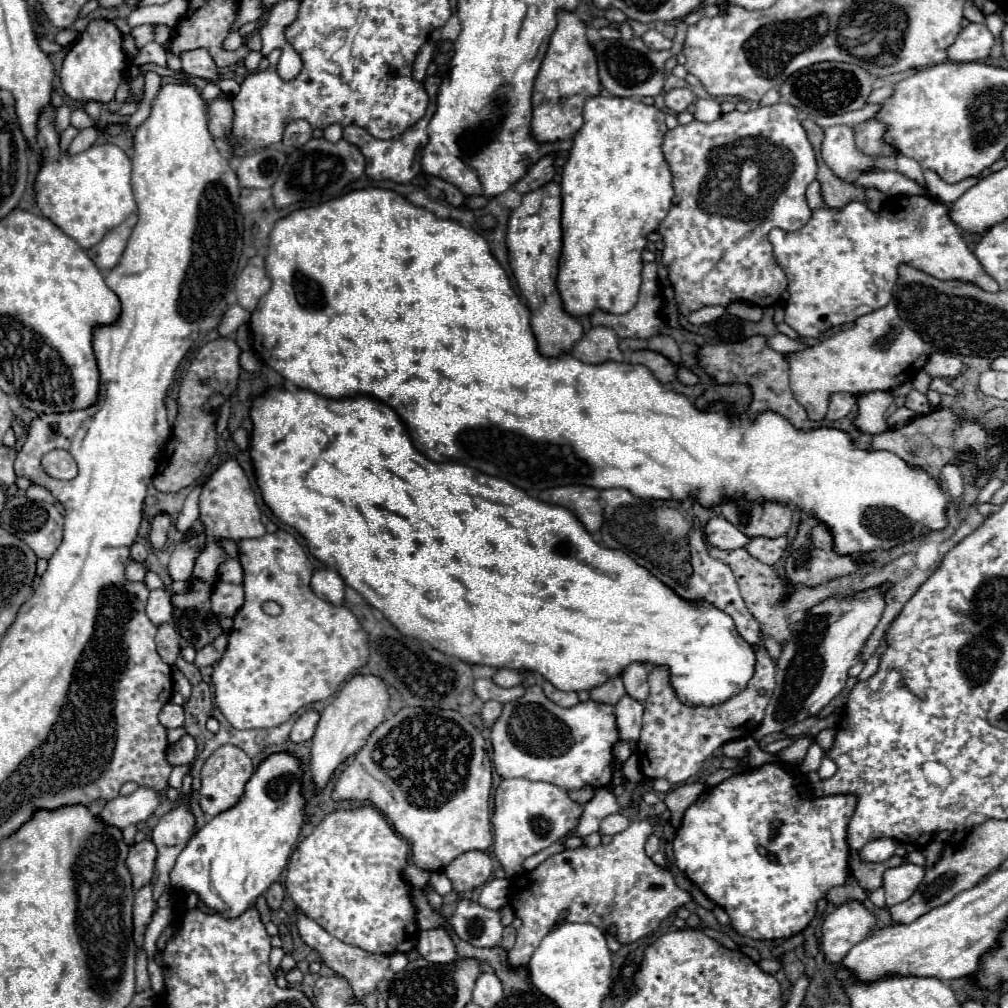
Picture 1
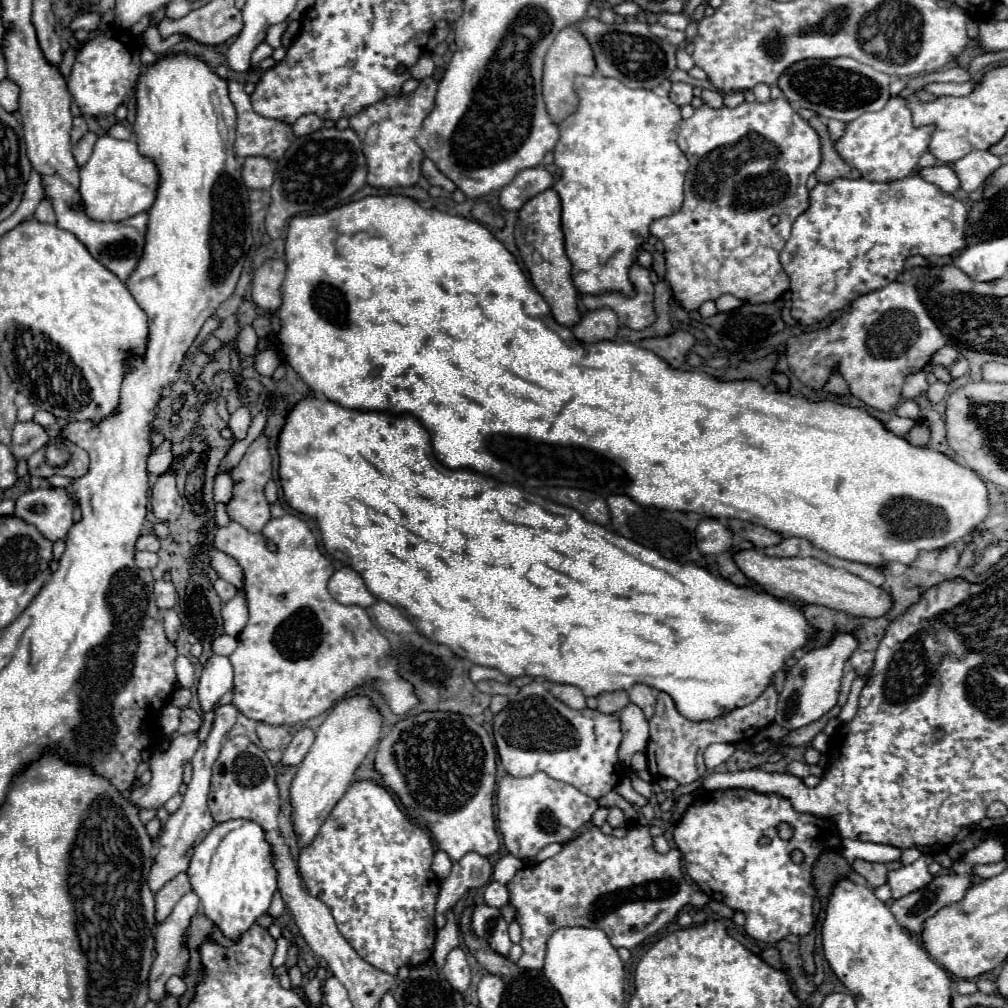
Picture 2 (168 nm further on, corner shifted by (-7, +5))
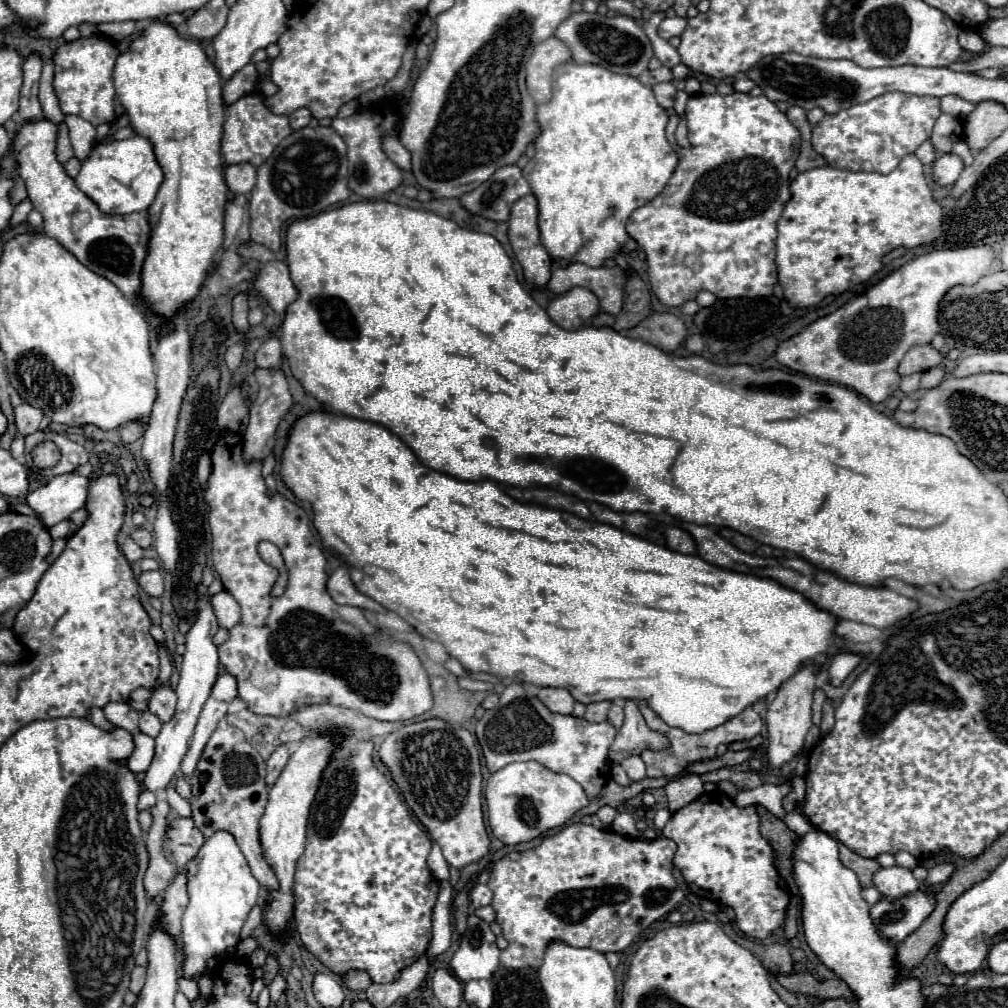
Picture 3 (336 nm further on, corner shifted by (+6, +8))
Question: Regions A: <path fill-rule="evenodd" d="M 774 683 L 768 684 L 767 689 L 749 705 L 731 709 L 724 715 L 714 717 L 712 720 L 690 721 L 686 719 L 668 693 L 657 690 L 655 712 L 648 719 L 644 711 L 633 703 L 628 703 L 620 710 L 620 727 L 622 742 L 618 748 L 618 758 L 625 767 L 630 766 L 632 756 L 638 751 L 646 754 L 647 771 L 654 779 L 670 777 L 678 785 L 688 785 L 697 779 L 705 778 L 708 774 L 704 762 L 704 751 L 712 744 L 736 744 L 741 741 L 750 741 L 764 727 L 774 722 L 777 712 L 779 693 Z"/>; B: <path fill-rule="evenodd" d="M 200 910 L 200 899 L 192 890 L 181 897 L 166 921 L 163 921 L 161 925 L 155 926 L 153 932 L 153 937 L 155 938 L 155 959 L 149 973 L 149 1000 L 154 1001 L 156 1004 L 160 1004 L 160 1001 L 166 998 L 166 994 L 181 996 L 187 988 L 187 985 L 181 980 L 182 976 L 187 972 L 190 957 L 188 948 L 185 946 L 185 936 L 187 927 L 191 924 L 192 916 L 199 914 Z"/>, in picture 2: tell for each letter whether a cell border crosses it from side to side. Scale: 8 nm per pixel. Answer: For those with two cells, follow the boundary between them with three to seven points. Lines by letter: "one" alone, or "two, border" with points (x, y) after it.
A: two, border (649, 719), (648, 736), (645, 752)
B: two, border (181, 977), (174, 974), (165, 981), (164, 990), (167, 993)

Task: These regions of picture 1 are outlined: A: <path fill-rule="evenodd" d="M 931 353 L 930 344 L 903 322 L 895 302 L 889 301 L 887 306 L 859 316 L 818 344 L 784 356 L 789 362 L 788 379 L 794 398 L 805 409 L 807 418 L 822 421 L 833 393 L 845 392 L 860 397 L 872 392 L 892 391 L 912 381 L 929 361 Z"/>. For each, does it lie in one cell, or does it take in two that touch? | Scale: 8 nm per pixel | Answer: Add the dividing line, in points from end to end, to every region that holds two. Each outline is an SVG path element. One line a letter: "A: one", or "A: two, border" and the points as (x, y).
A: one

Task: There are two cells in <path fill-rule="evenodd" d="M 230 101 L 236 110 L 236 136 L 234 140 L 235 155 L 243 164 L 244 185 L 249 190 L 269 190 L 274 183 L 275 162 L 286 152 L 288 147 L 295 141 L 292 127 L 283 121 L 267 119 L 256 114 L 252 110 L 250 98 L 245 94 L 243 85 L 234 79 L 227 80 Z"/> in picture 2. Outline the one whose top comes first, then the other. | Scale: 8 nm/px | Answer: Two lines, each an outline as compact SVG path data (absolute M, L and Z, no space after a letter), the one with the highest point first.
M234 79L227 80L230 101L232 101L236 110L236 136L234 140L235 155L238 159L250 156L268 157L273 162L277 162L286 152L288 147L295 141L292 127L283 121L276 119L267 119L256 114L252 110L250 98L245 94L243 85Z
M250 156L241 159L244 185L249 190L269 190L274 183L275 162L268 157Z

